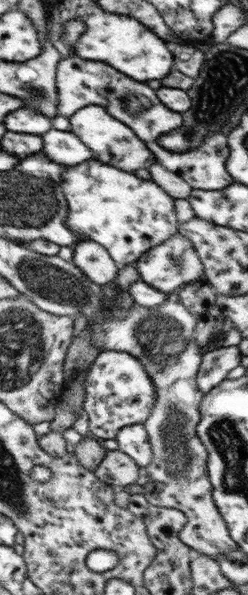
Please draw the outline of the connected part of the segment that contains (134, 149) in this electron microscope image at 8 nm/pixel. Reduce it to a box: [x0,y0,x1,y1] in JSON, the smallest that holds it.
[69,104,154,174]

